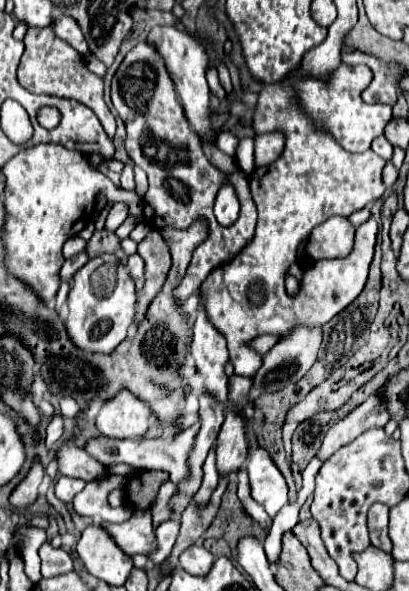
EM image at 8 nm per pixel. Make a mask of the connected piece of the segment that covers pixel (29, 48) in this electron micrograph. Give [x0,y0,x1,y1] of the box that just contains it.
[18,28,116,138]

